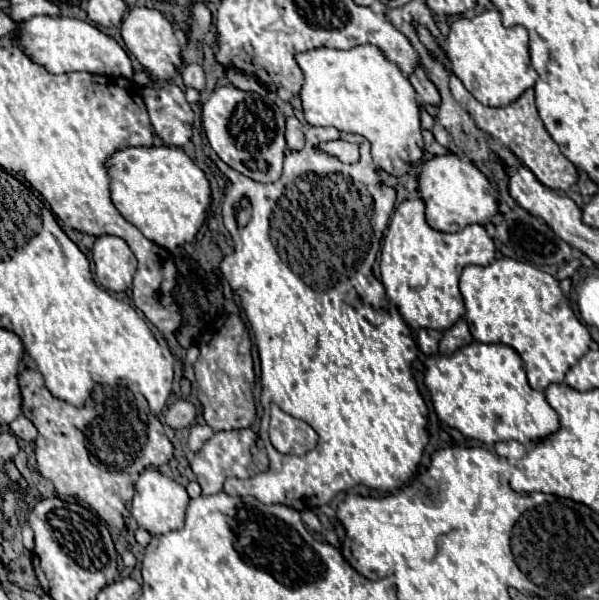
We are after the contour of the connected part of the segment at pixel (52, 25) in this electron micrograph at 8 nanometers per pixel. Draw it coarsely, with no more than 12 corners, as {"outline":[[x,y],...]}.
{"outline":[[73,17],[19,23],[23,51],[51,73],[133,79],[125,49]]}

